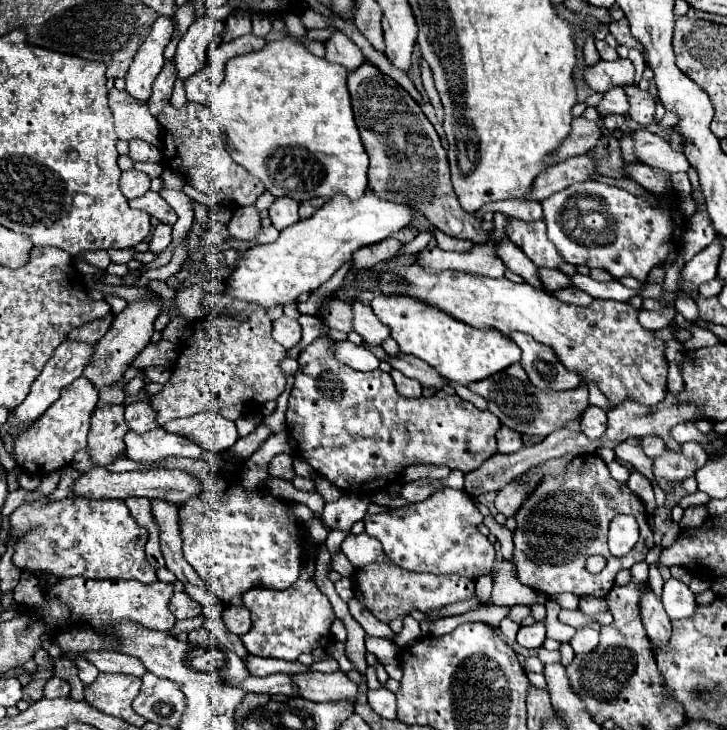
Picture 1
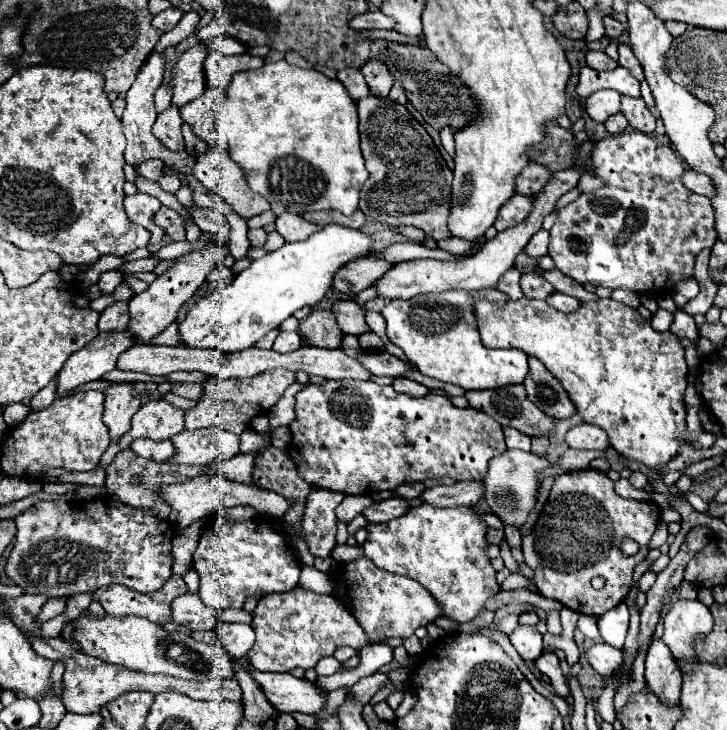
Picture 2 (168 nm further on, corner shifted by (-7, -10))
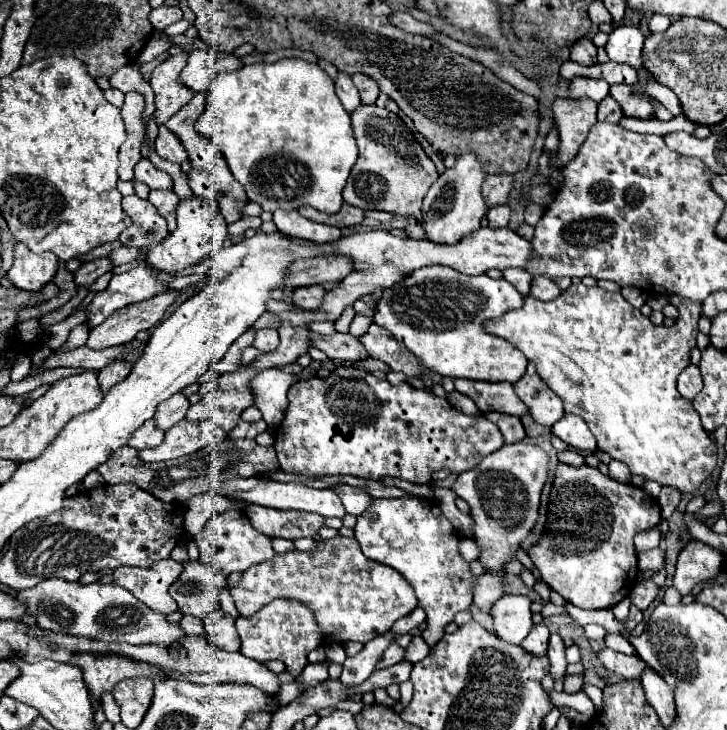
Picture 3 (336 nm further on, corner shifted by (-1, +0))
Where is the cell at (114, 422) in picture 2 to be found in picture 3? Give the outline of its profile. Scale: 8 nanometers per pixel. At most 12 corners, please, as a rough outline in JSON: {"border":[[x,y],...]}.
{"border":[[127,358],[99,370],[99,386],[109,392],[131,372]]}

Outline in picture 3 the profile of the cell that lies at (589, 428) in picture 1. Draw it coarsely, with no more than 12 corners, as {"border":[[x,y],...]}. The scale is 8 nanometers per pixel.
{"border":[[565,414],[551,432],[575,450],[595,452],[595,436],[579,416]]}

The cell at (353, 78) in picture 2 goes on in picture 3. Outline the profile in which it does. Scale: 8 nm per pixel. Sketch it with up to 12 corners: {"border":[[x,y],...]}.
{"border":[[339,72],[335,92],[351,114],[361,104],[351,76]]}

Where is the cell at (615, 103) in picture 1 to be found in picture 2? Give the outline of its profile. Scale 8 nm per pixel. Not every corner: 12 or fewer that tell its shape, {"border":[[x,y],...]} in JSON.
{"border":[[613,90],[595,92],[585,110],[603,124],[621,112],[621,94]]}

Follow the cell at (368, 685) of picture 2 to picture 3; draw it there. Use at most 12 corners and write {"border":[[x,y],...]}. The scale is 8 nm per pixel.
{"border":[[393,642],[377,664],[389,668],[405,658],[405,650]]}

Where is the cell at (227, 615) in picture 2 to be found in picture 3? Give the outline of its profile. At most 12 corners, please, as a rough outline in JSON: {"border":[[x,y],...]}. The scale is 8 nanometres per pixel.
{"border":[[355,538],[275,554],[231,588],[239,616],[313,610],[323,644],[367,644],[417,606]]}

